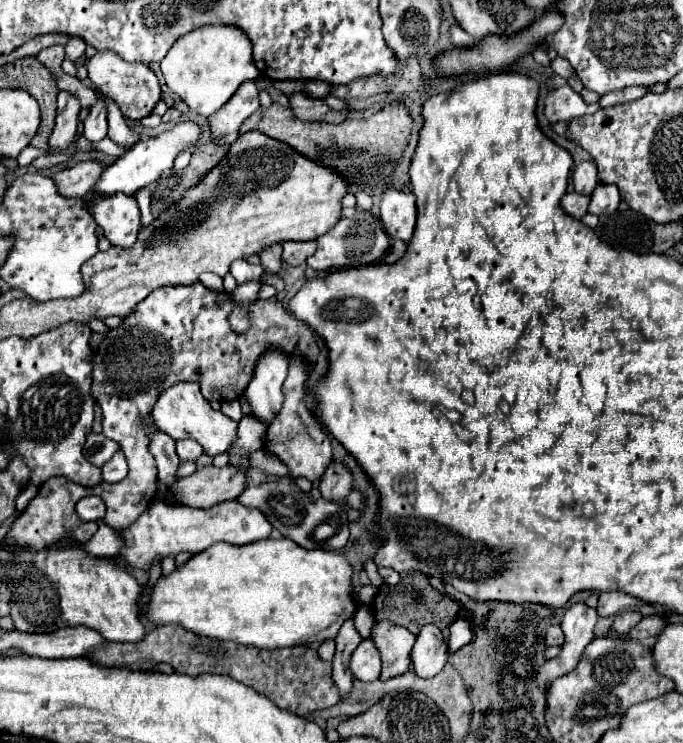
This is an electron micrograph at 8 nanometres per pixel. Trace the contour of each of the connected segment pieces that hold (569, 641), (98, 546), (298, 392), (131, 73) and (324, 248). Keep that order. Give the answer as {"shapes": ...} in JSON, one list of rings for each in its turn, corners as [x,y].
{"shapes":[[[[572,604],[566,610],[564,620],[562,620],[562,630],[566,636],[564,646],[560,654],[544,662],[544,666],[540,666],[534,676],[540,690],[548,690],[550,680],[556,680],[564,676],[566,672],[572,672],[572,668],[576,668],[576,664],[582,658],[584,648],[594,638],[596,620],[598,620],[596,610],[588,608],[586,604]]],[[[103,519],[97,520],[99,525],[98,532],[88,540],[88,542],[82,542],[80,548],[86,548],[90,554],[94,556],[102,556],[102,558],[112,558],[118,554],[120,546],[122,546],[122,540],[118,538],[118,532],[116,530],[110,530]]],[[[300,358],[290,360],[288,378],[282,386],[284,406],[282,406],[280,414],[268,426],[268,436],[266,436],[264,446],[268,452],[272,452],[288,468],[292,478],[304,476],[310,482],[314,482],[314,480],[320,480],[320,476],[324,474],[324,470],[332,462],[332,446],[330,446],[330,438],[320,430],[320,426],[312,418],[312,414],[308,412],[308,406],[302,402],[306,396],[302,386],[304,386],[308,374],[310,372],[308,372],[308,366],[304,364],[304,360],[300,360]]],[[[106,50],[106,52],[96,52],[92,58],[88,58],[86,68],[88,68],[88,76],[94,82],[94,86],[98,88],[98,92],[108,96],[110,100],[114,100],[118,104],[118,108],[122,110],[122,114],[126,114],[126,118],[130,118],[130,120],[146,118],[152,112],[154,104],[160,100],[158,78],[146,64],[130,64],[130,62],[122,60],[120,56],[116,56],[114,52]]],[[[358,210],[354,218],[340,218],[324,236],[318,240],[318,250],[314,256],[306,260],[306,264],[314,270],[328,270],[328,268],[346,268],[346,266],[364,266],[364,264],[374,264],[382,260],[390,248],[390,238],[384,232],[380,220],[372,212]]]]}

